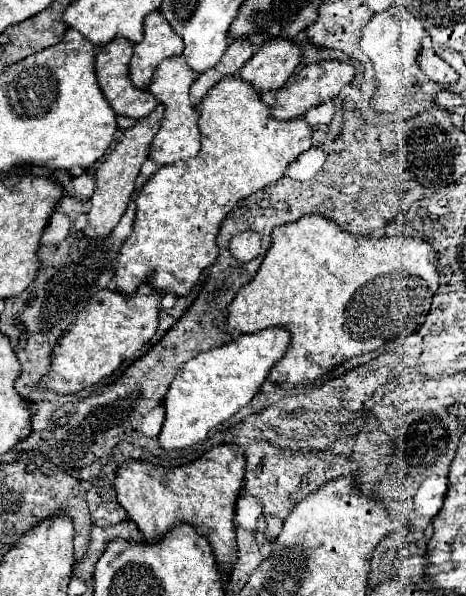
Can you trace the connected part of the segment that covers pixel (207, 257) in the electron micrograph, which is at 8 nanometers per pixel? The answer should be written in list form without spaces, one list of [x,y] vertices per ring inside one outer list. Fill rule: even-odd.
[[[227,76],[217,82],[199,104],[199,132],[201,132],[201,150],[193,160],[177,162],[173,166],[161,166],[143,186],[137,196],[137,214],[133,222],[131,236],[123,242],[117,266],[113,268],[113,278],[117,292],[131,296],[141,284],[149,284],[159,294],[185,296],[191,292],[199,280],[203,268],[215,262],[217,258],[217,232],[225,216],[233,210],[237,202],[245,196],[265,190],[271,182],[279,182],[289,164],[297,156],[311,148],[313,130],[305,118],[293,118],[287,122],[273,120],[269,108],[261,102],[261,96],[243,80]]]

